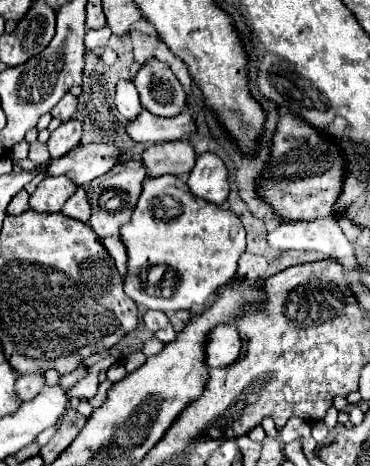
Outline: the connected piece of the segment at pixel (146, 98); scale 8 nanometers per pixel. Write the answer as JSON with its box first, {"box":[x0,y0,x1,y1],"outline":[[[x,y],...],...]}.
{"box":[133,58,187,118],"outline":[[[157,58],[145,62],[133,78],[133,84],[143,108],[151,114],[171,118],[183,112],[187,98],[185,90],[165,62],[159,62]]]}

